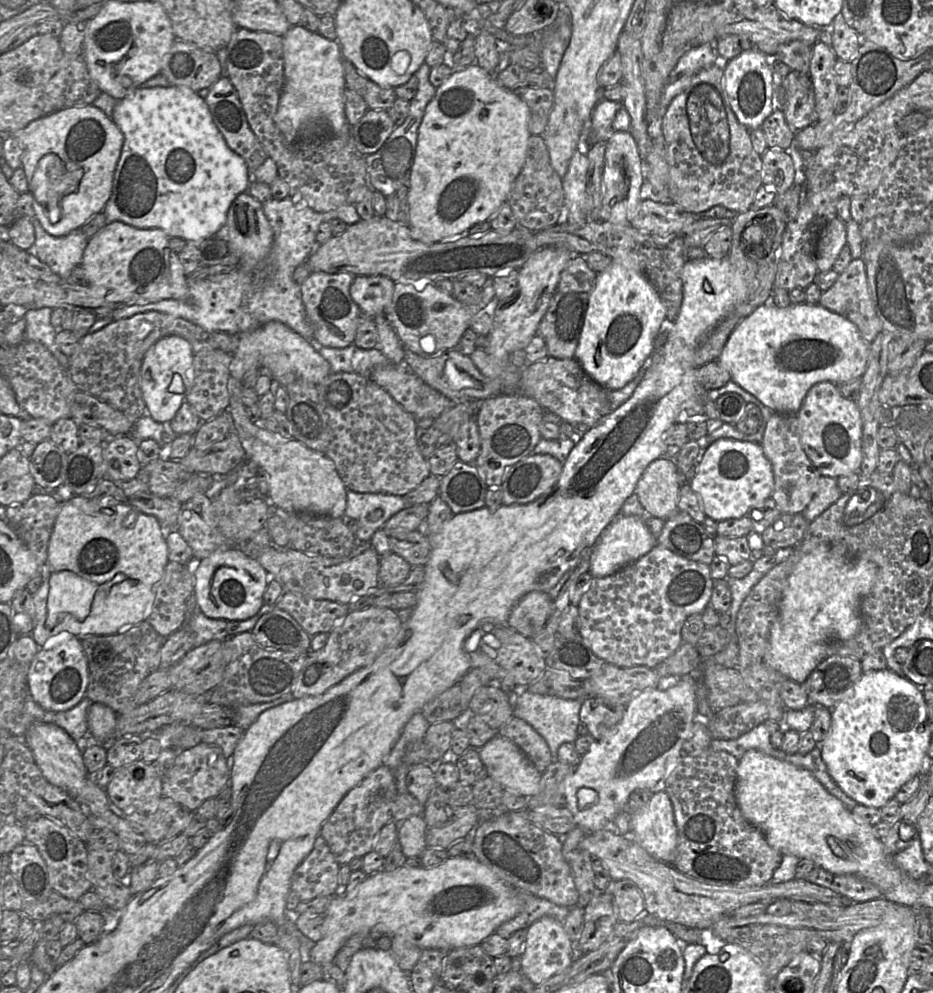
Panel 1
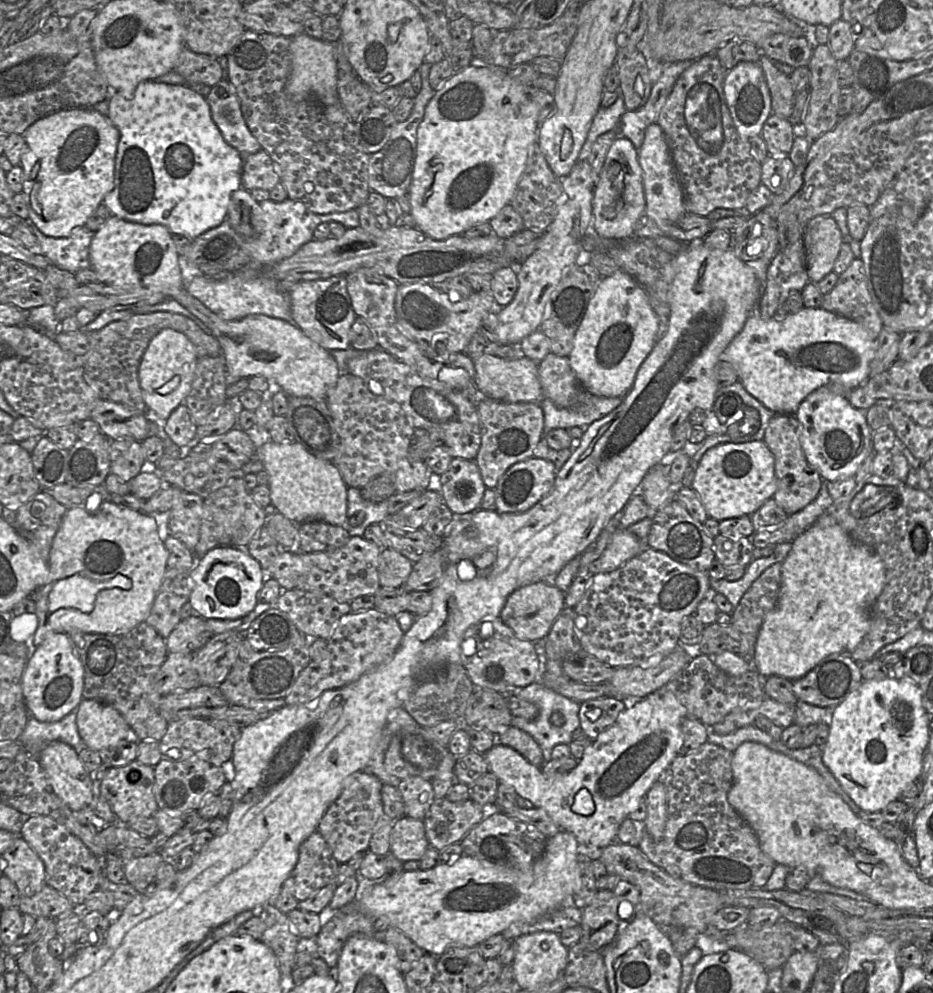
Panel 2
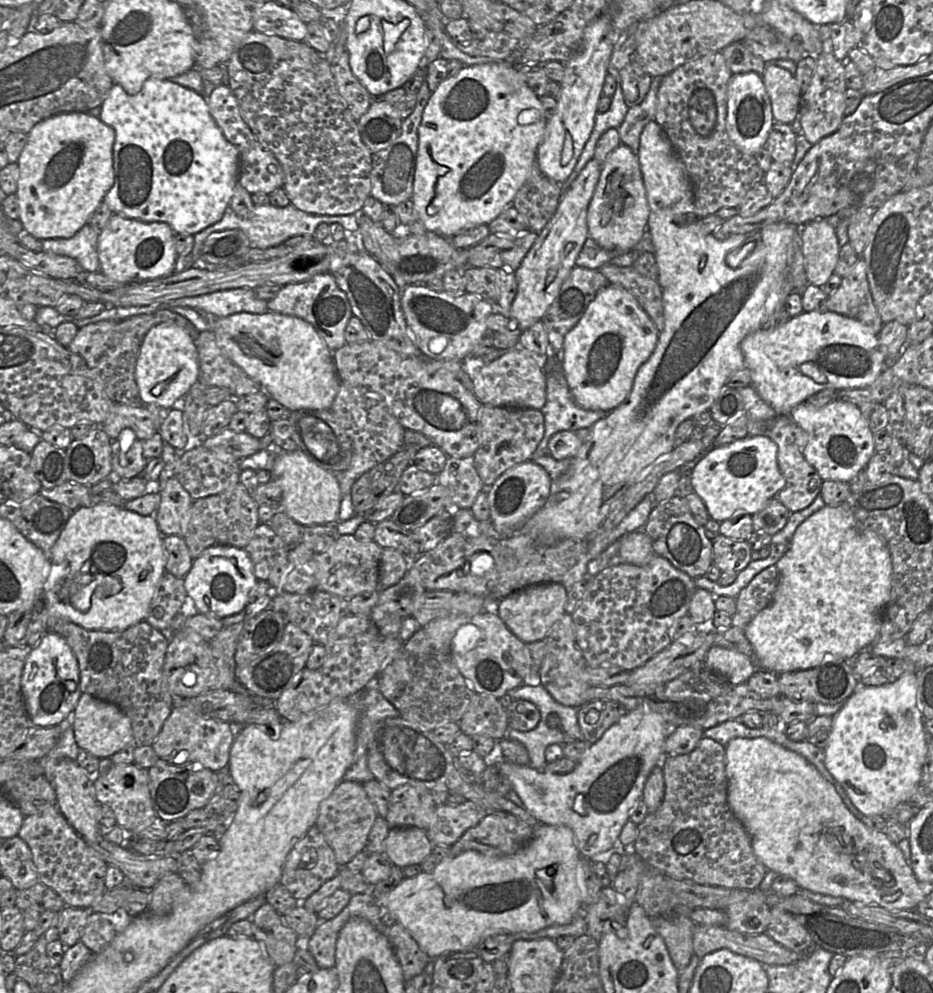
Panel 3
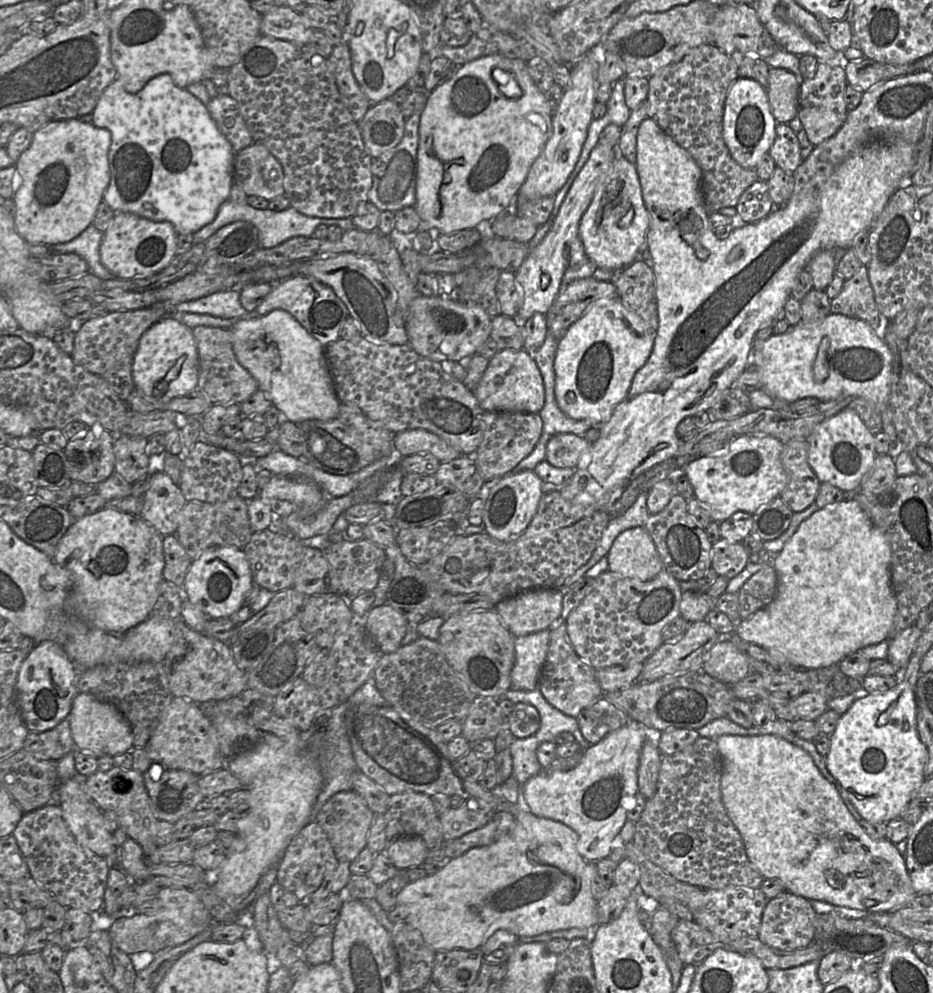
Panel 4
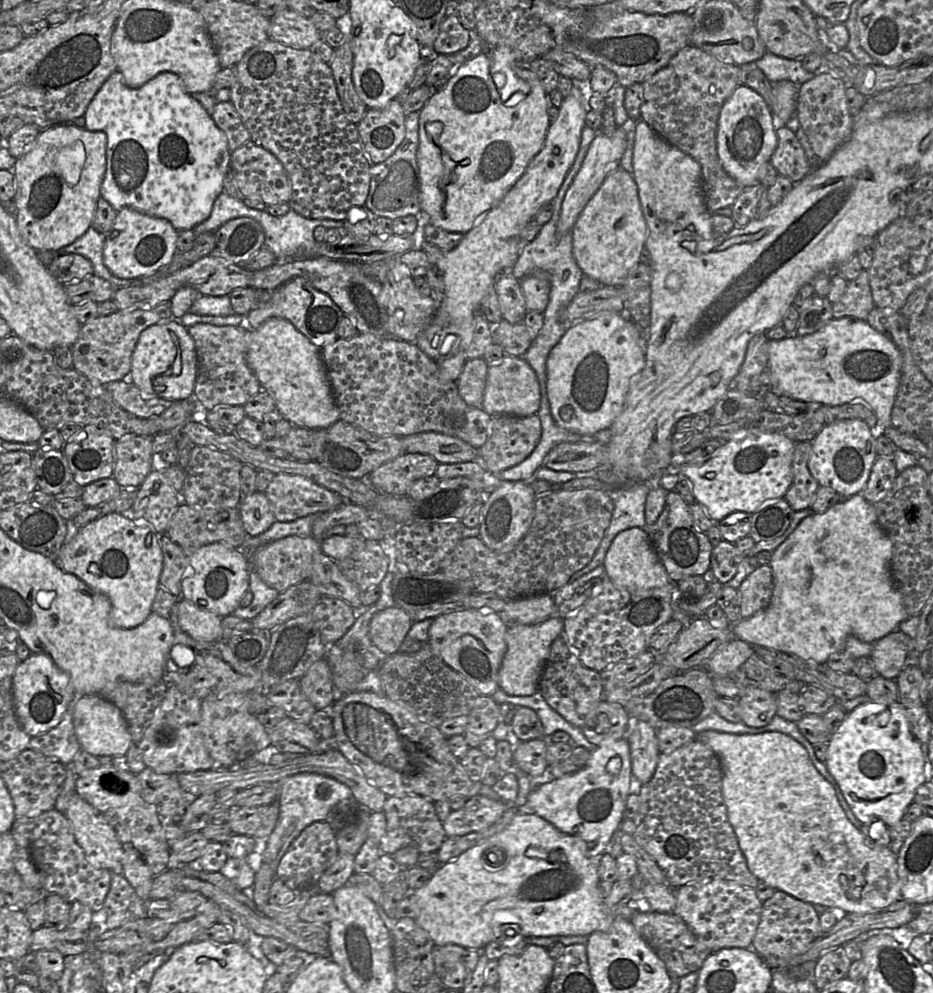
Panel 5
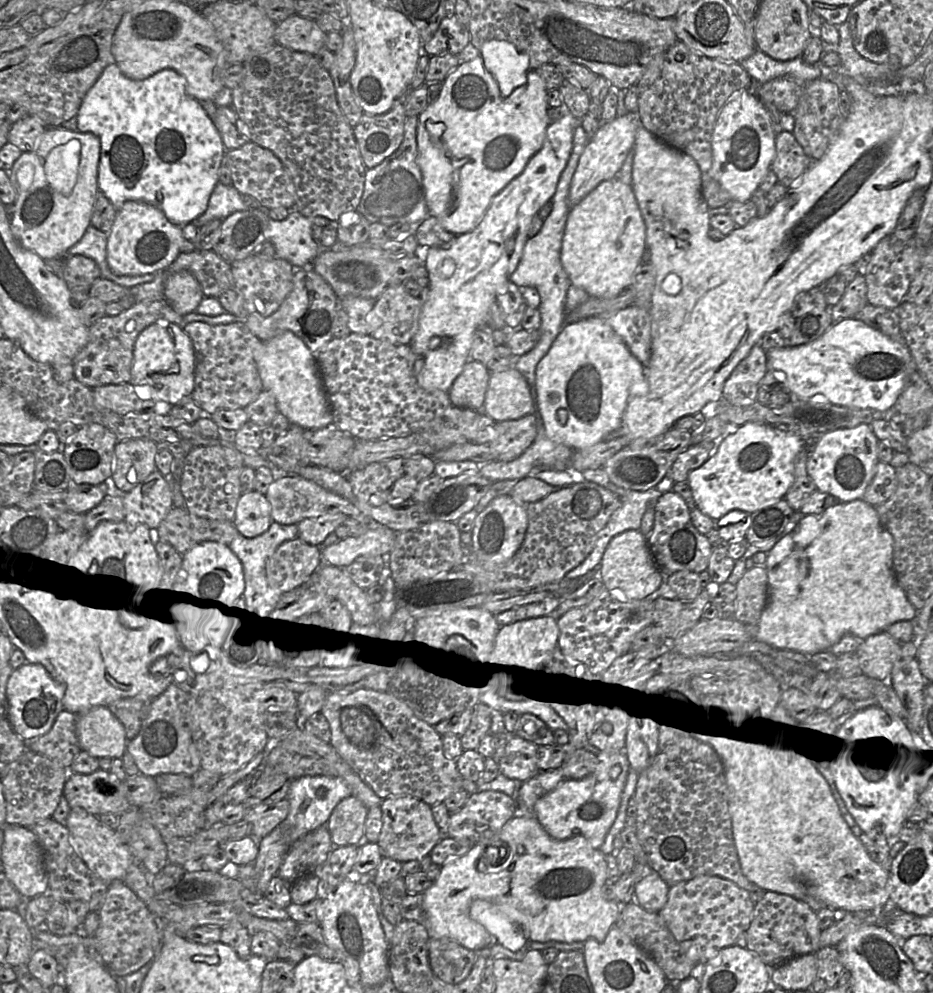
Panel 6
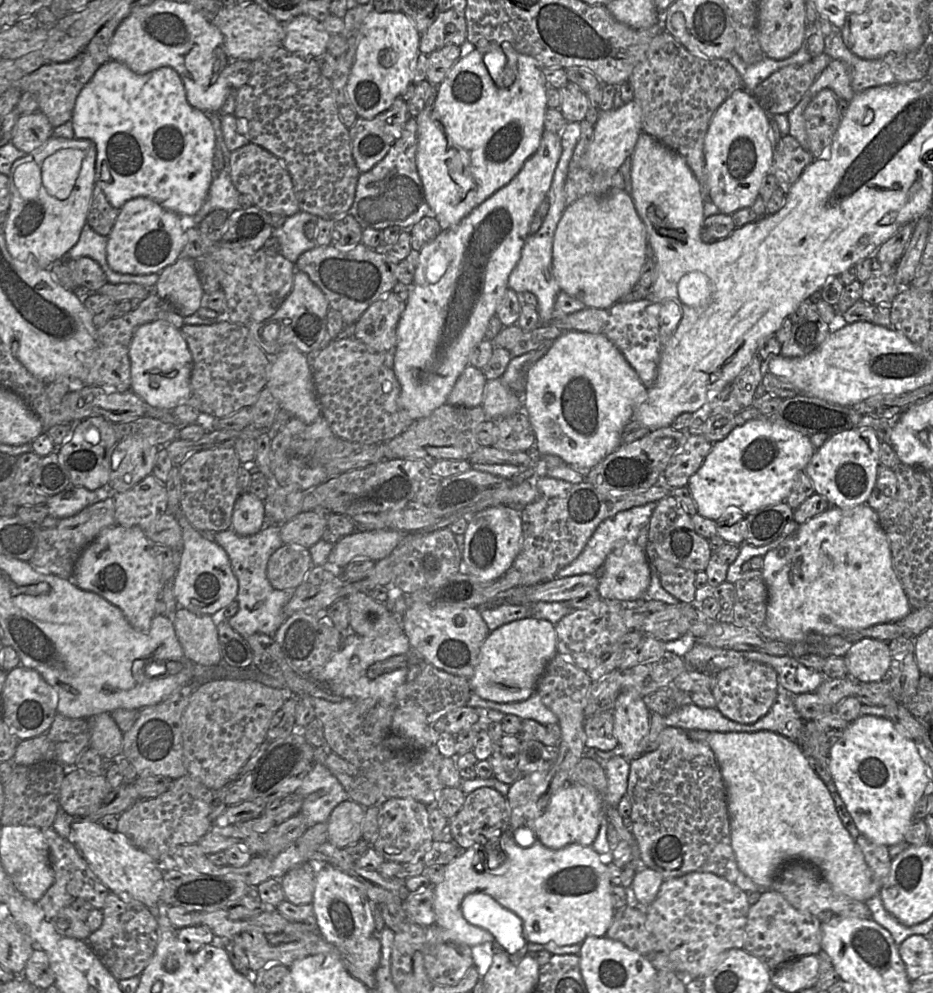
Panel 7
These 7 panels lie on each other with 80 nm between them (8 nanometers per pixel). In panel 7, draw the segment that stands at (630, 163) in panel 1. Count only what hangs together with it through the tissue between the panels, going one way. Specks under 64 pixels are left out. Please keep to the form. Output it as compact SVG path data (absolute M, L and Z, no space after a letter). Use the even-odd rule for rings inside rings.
M625 190L602 197L587 194L566 207L557 225L553 274L561 291L580 300L587 308L609 308L639 282L647 260L646 245L646 227L631 194Z

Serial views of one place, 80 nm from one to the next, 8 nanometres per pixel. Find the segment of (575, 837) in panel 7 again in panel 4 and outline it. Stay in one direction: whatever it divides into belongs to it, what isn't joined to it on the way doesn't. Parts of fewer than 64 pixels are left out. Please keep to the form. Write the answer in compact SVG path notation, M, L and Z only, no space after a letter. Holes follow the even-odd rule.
M630 721L628 724L612 731L605 736L597 744L590 745L584 751L584 755L580 763L573 769L568 771L554 771L552 773L545 773L541 771L539 774L529 778L526 783L521 786L521 800L524 806L535 816L552 819L565 824L574 830L578 835L577 850L579 854L587 862L597 862L601 859L607 858L615 846L615 838L620 833L623 825L627 819L628 812L631 811L636 805L636 794L638 793L638 765L643 744L647 739L653 739L653 734L660 732L657 730L650 730L648 727L637 721Z

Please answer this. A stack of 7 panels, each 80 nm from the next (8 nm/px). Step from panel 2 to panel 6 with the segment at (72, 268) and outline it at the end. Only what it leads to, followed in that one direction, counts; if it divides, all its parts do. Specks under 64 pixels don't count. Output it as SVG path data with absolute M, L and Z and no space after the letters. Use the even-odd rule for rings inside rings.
M88 226L82 238L67 251L67 255L82 255L91 258L100 270L101 278L110 280L125 288L148 283L154 280L158 273L141 276L122 276L113 273L106 261L107 233L93 226Z

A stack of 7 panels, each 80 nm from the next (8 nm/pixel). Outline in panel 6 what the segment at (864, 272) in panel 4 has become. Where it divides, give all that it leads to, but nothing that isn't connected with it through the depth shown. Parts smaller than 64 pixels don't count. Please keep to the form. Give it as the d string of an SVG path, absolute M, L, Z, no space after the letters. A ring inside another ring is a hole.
M858 276L846 286L840 301L830 308L833 323L854 316L868 303L867 285L864 276Z

